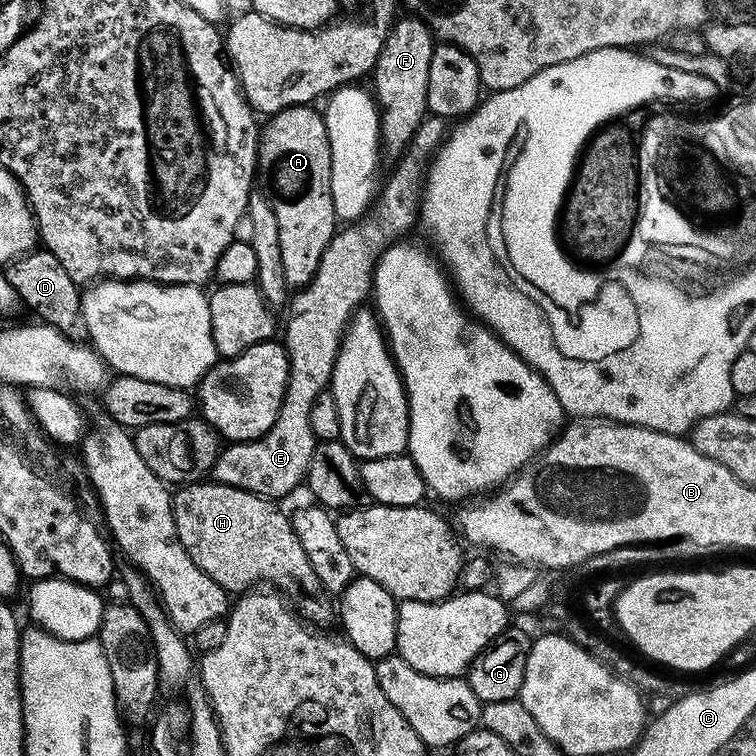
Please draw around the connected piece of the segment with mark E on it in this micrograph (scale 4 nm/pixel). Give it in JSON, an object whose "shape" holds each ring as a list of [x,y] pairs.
{"shape":[[[305,286],[290,300],[292,317],[284,332],[282,343],[288,352],[288,385],[280,407],[280,417],[270,431],[258,440],[232,442],[217,456],[211,479],[218,484],[234,486],[259,496],[280,498],[288,496],[296,487],[305,483],[310,466],[310,454],[318,443],[310,426],[310,410],[314,398],[322,394],[332,383],[332,371],[344,340],[349,309],[336,304],[324,304],[316,286]]]}

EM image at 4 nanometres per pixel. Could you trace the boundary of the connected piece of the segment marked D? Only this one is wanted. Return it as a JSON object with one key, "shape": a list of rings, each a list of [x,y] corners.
{"shape":[[[46,250],[26,252],[3,265],[2,275],[14,286],[19,303],[37,312],[45,324],[56,327],[66,338],[79,342],[88,340],[88,327],[82,310],[82,288],[62,270],[58,258]]]}

